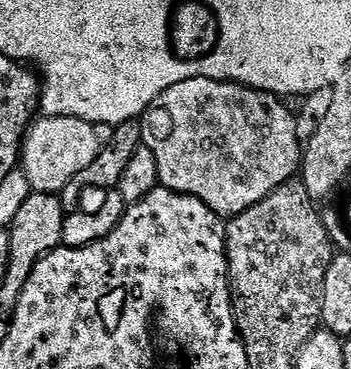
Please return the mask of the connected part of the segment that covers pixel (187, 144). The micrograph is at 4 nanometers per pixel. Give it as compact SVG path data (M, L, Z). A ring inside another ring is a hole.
M196 77L187 79L183 83L175 83L175 87L163 91L163 95L159 95L159 99L155 99L155 103L151 103L149 110L140 118L143 143L155 155L155 163L159 163L160 184L176 193L185 193L189 197L199 199L204 205L211 207L211 211L215 211L222 219L237 217L243 211L247 211L247 207L259 203L283 183L294 180L301 168L303 142L296 135L294 110L289 110L285 105L288 104L273 93L252 89L250 85L237 85L233 81L216 81L206 77Z

